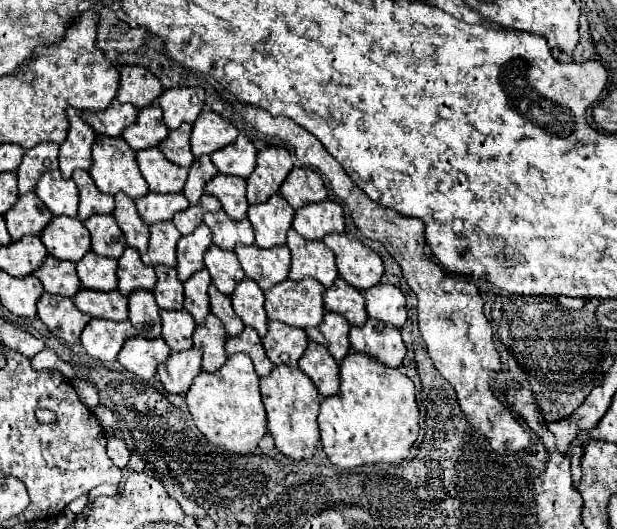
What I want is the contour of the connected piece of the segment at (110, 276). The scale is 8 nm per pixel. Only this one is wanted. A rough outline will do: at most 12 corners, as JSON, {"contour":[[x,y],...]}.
{"contour":[[87,252],[77,262],[83,288],[117,288],[117,260]]}

